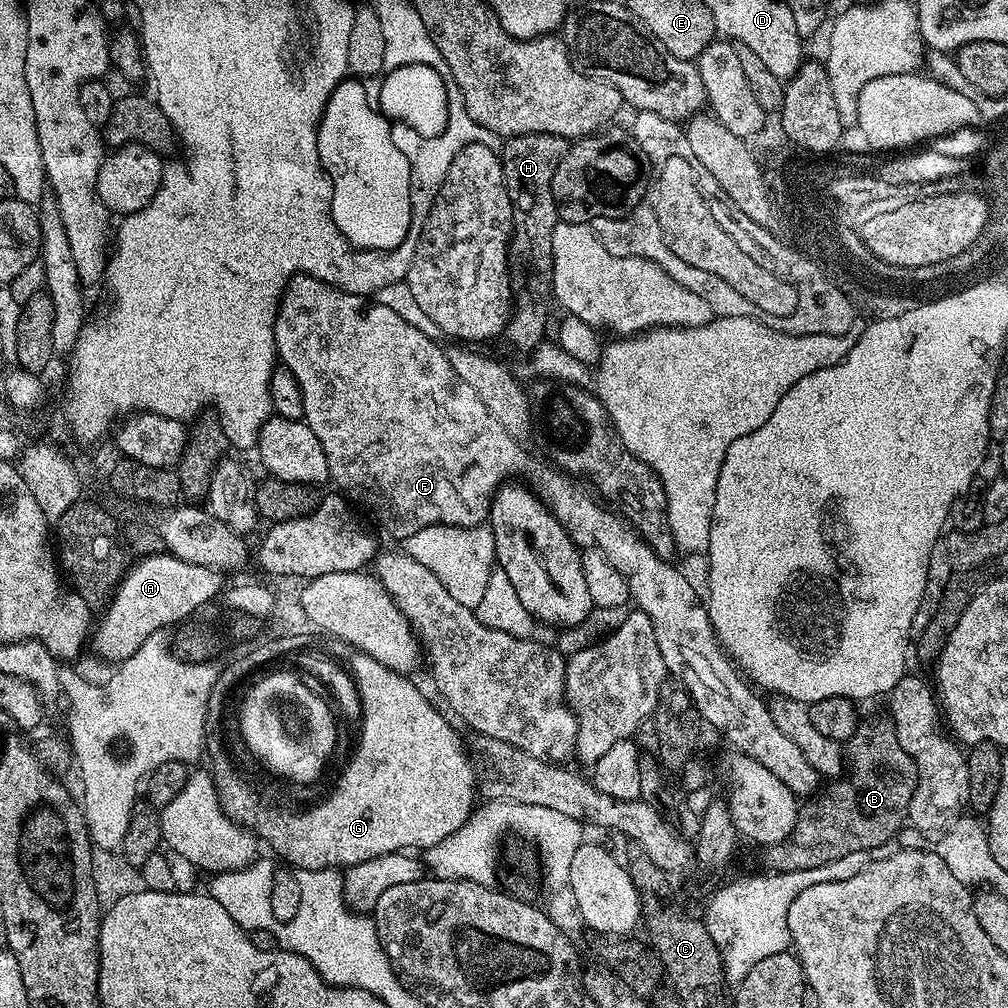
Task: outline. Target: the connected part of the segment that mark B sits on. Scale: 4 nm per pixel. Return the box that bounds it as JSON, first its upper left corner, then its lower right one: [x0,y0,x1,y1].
[760,715,918,873]

